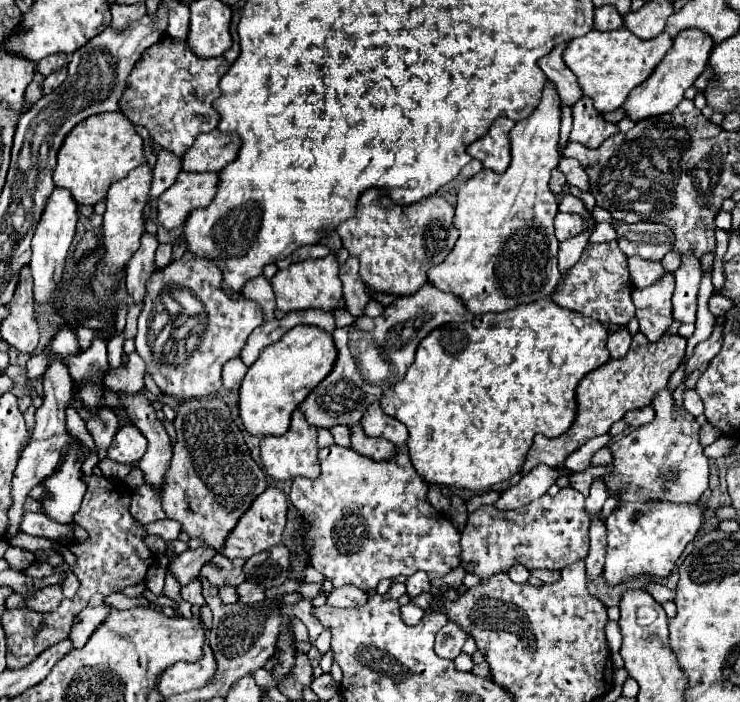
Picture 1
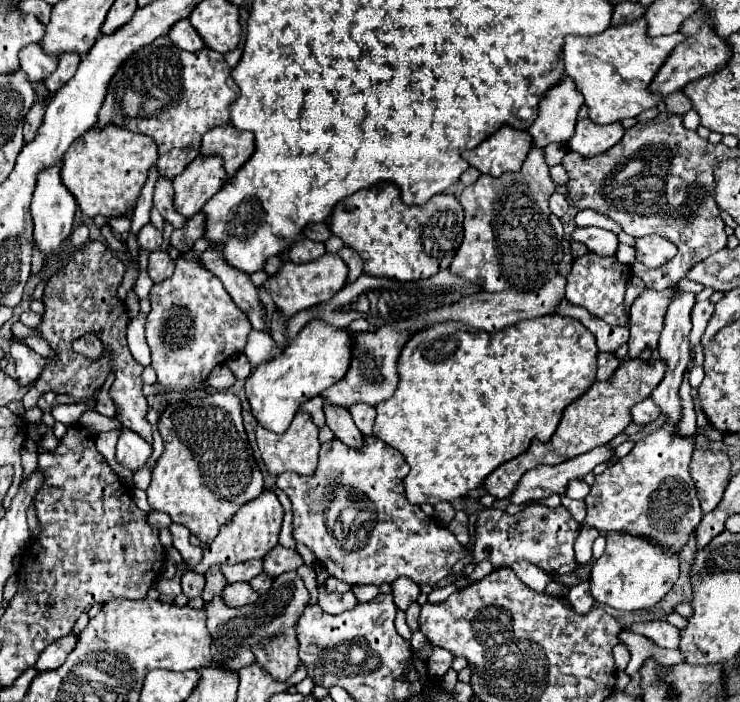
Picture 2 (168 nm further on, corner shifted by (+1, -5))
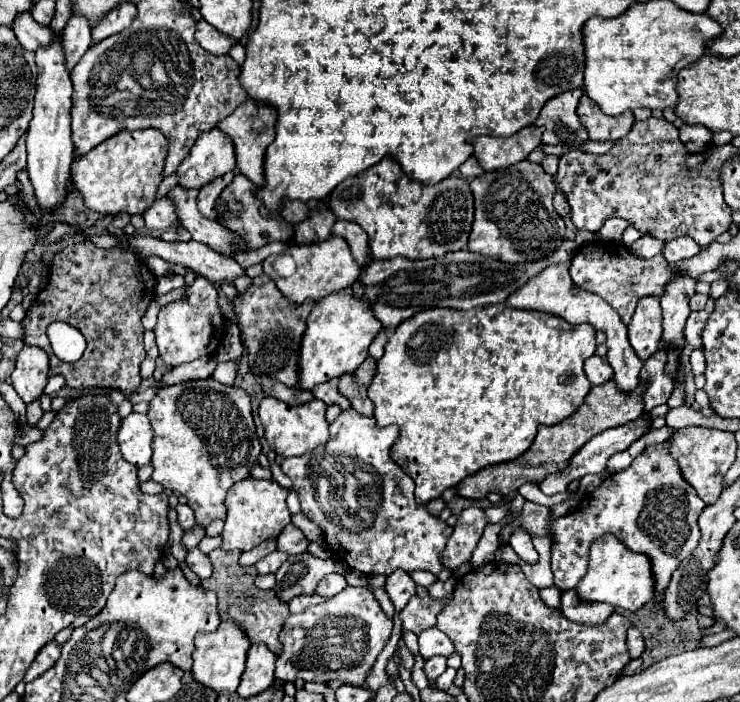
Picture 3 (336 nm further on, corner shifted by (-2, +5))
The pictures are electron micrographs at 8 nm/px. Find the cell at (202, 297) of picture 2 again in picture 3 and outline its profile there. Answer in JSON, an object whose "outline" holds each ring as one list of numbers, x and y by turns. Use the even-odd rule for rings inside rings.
{"outline":[[198,275,194,285,184,287,184,289,186,289,186,293,180,301,174,301,174,303,166,305,164,309,160,309,158,323,154,327,160,357,170,367,194,361,204,355,212,355,216,351,216,345,212,345,212,331,214,331,212,319,220,313,216,287,208,279]]}

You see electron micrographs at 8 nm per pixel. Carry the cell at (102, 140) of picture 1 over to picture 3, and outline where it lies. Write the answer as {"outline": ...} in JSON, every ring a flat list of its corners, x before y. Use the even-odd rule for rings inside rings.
{"outline":[[158,129,120,131,72,163,72,181,82,193,86,207,92,211,106,215,116,215,120,211,126,211,128,215,144,213,156,199,166,153,168,139]]}

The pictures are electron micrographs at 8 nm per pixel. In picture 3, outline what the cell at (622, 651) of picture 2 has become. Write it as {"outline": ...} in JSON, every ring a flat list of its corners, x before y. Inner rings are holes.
{"outline":[[630,627,628,629,628,651,630,651,630,657,636,659,642,655,644,651,644,641,642,641,642,633,636,629,636,627]]}

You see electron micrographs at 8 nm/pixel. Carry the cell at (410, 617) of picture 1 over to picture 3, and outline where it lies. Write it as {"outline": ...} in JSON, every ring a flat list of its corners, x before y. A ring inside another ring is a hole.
{"outline":[[432,627,432,629,426,629,420,637,418,637,418,645,420,645,420,655,424,659,430,659,434,655,444,655,444,657,450,657,456,649,450,641,450,637,446,637,440,629]]}

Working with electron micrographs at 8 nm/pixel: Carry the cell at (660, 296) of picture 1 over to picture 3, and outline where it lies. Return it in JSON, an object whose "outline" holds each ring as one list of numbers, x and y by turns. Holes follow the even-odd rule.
{"outline":[[644,297,638,301,632,321,628,323,628,339,636,355,646,361,660,345,662,337,662,309,658,297]]}

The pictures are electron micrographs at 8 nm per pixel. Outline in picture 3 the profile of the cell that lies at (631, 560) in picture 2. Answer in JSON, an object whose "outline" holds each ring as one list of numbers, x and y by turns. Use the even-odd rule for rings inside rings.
{"outline":[[600,537,590,547,590,563,584,579,576,585,576,595,582,603,610,603,626,611,638,611,652,599,654,577,650,559,640,553,630,553,616,537]]}

